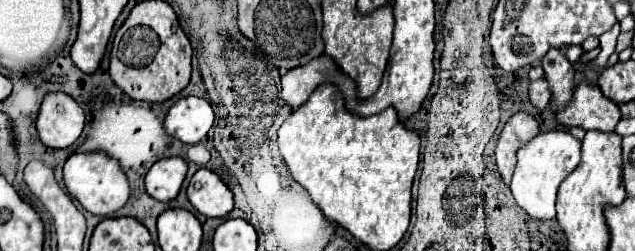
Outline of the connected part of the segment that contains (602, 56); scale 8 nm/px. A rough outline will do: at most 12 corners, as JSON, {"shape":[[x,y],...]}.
{"shape":[[619,23],[599,37],[601,53],[593,61],[597,67],[605,67],[609,55],[615,51],[619,35]]}

